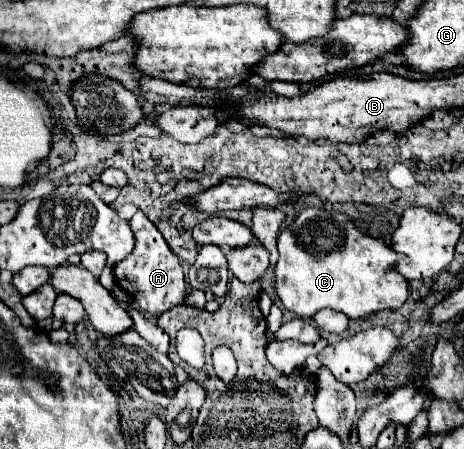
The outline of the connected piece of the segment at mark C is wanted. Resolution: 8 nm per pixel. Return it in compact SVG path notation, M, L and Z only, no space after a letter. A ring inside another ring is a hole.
M305 208L293 224L279 232L277 246L277 296L287 310L301 318L309 318L321 308L333 308L347 318L365 318L379 310L397 310L409 296L405 276L393 268L397 264L397 252L383 240L363 234L343 212ZM319 244L343 244L343 248L319 254Z

